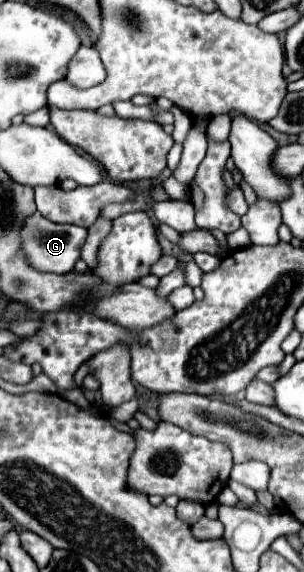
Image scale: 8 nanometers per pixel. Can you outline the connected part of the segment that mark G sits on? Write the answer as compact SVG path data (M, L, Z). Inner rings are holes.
M38 211L26 217L20 233L20 249L26 261L30 263L30 267L42 273L70 273L74 263L80 259L80 249L88 235L88 231L78 225L58 225L46 221L46 217L42 217Z

